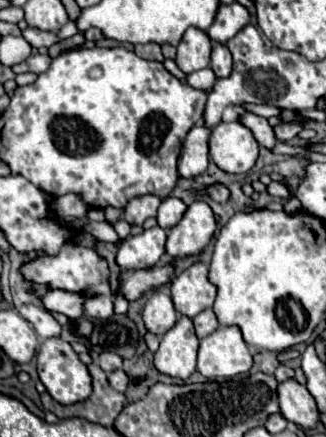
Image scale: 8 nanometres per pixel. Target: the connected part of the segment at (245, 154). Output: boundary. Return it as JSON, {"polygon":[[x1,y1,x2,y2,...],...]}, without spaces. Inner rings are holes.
{"polygon":[[221,122,211,130,209,156,225,172,247,172,257,162,259,142,245,124]]}

